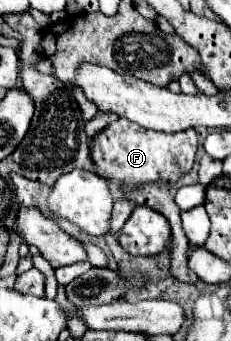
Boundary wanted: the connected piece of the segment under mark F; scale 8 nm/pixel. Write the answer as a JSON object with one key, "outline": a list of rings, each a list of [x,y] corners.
{"outline":[[[119,117],[115,123],[111,123],[99,137],[95,137],[91,145],[91,157],[95,161],[95,173],[103,175],[111,183],[111,191],[115,195],[121,195],[123,183],[129,185],[143,185],[149,181],[171,181],[177,183],[177,179],[191,171],[197,151],[197,133],[195,129],[187,129],[175,135],[143,129],[141,125],[127,121],[125,117]]]}

